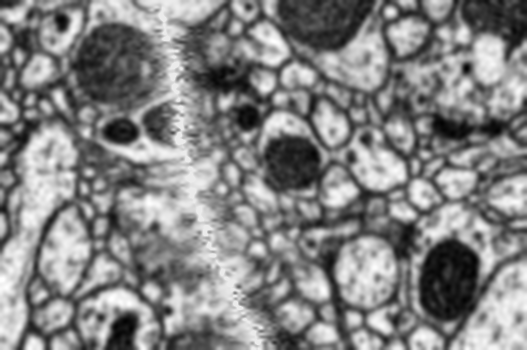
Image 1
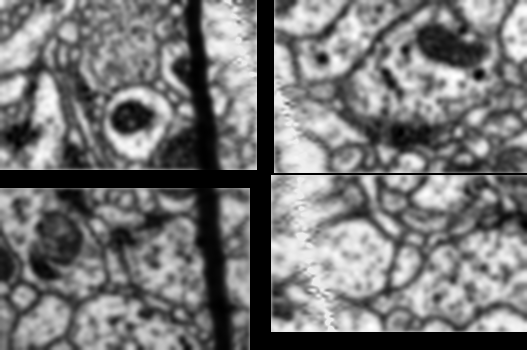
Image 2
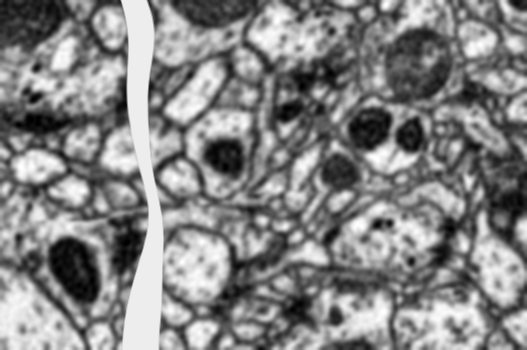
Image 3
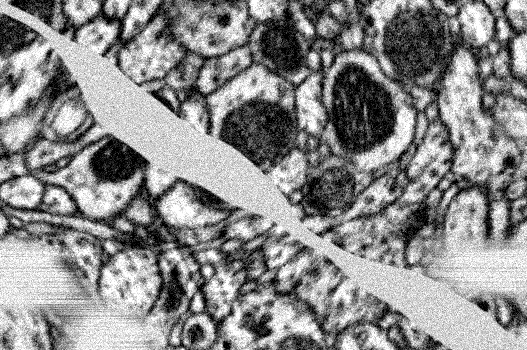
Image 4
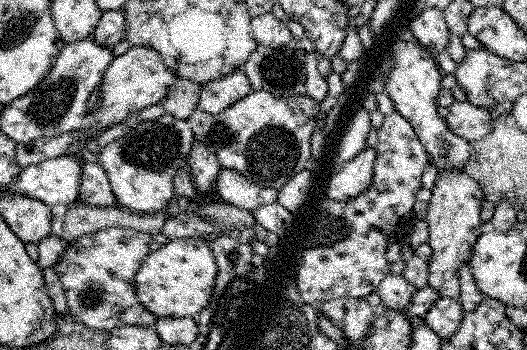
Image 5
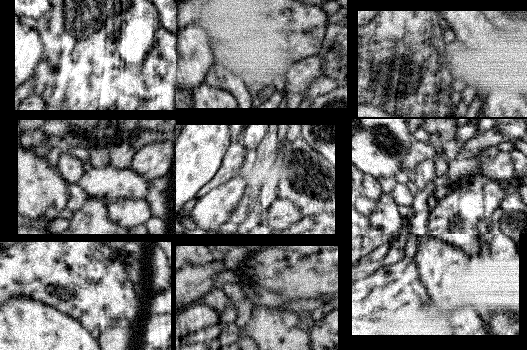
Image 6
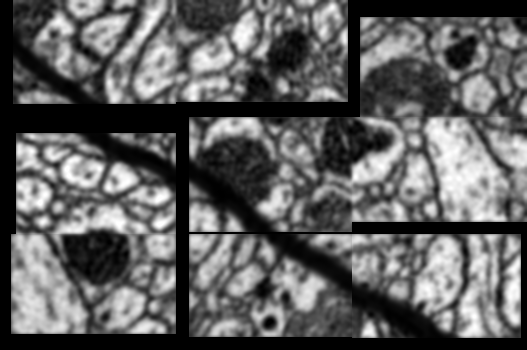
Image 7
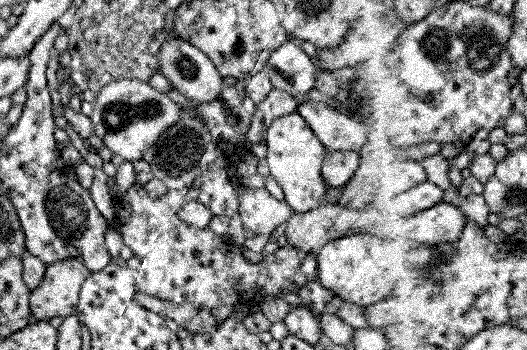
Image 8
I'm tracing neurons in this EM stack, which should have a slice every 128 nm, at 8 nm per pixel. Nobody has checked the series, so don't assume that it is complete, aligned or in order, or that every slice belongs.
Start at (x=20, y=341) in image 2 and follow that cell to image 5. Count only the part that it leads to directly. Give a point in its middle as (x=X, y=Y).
(x=454, y=220)

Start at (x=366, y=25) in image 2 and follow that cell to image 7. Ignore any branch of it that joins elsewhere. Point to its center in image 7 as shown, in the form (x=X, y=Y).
(x=101, y=36)

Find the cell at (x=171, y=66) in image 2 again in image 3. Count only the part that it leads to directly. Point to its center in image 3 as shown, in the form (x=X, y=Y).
(x=302, y=167)

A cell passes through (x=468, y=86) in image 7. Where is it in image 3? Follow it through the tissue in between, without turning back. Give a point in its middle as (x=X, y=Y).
(x=507, y=82)

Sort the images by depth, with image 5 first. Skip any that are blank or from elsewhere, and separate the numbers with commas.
5, 4, 7, 1, 3, 6, 8, 2

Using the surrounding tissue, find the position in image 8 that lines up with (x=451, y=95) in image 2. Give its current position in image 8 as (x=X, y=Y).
(x=449, y=109)

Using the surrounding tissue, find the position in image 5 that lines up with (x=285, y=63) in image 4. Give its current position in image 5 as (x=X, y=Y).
(x=293, y=94)

